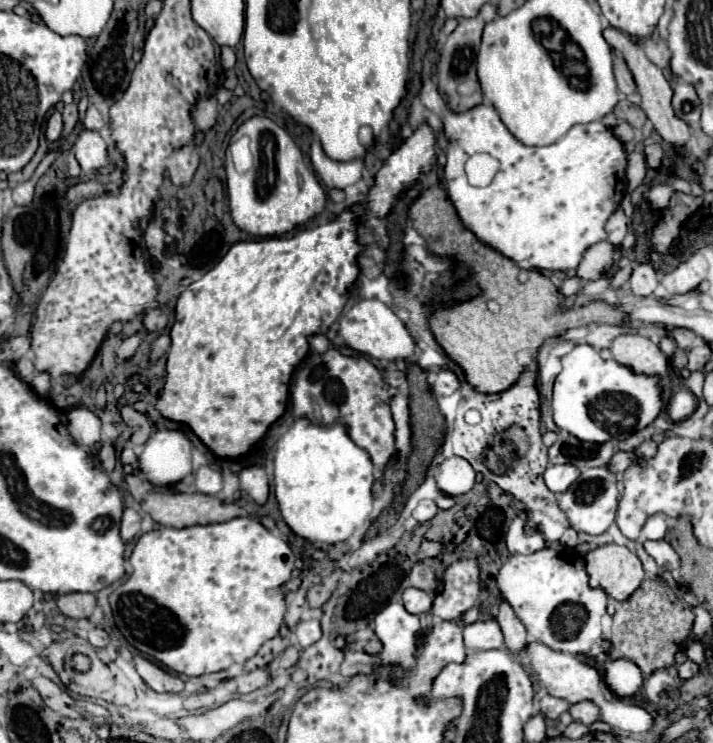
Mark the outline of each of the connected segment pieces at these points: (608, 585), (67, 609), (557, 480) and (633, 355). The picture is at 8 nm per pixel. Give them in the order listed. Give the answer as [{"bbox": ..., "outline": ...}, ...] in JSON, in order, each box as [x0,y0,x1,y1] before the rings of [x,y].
[{"bbox":[585,545,645,601],"outline":[[[601,545],[585,557],[589,585],[603,589],[611,599],[625,601],[645,579],[635,553],[621,545]]]},{"bbox":[57,593,97,619],"outline":[[[67,593],[57,597],[57,607],[65,617],[71,619],[81,619],[81,617],[91,617],[93,609],[97,607],[97,599],[93,593]]]},{"bbox":[545,465,579,493],"outline":[[[549,465],[545,471],[545,483],[553,493],[567,491],[569,485],[579,477],[579,469],[575,465]]]},{"bbox":[611,335,669,379],"outline":[[[621,335],[611,345],[613,359],[621,365],[631,367],[635,373],[645,375],[661,375],[663,379],[669,375],[669,359],[661,353],[661,349],[643,335]]]}]

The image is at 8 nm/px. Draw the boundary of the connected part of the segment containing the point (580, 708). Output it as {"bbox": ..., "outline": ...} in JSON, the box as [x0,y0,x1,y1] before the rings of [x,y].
{"bbox":[569,701,601,727],"outline":[[[579,701],[577,705],[569,707],[569,713],[577,723],[583,723],[587,727],[601,719],[601,711],[597,709],[597,705],[593,705],[593,701]]]}

